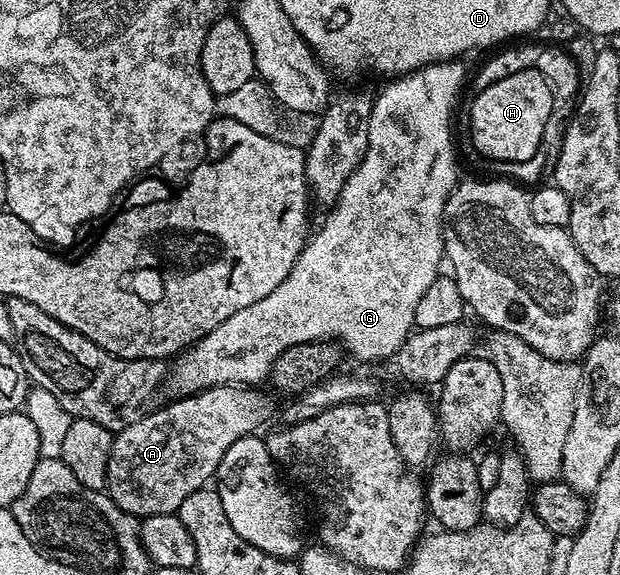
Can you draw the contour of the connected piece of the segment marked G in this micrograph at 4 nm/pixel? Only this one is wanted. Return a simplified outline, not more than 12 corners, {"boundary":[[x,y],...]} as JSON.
{"boundary":[[467,73],[376,94],[287,279],[172,362],[192,395],[283,351],[380,363],[442,272]]}

